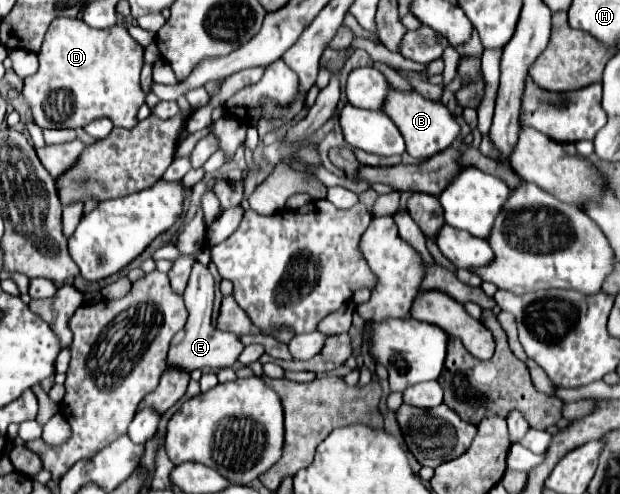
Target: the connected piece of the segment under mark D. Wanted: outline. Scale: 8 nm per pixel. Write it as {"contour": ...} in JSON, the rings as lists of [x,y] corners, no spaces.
{"contour":[[[56,18],[46,32],[38,54],[40,68],[24,80],[24,98],[40,128],[84,128],[96,118],[108,118],[114,126],[134,128],[136,112],[146,96],[140,88],[144,48],[124,26],[104,30],[90,28],[80,18]]]}

